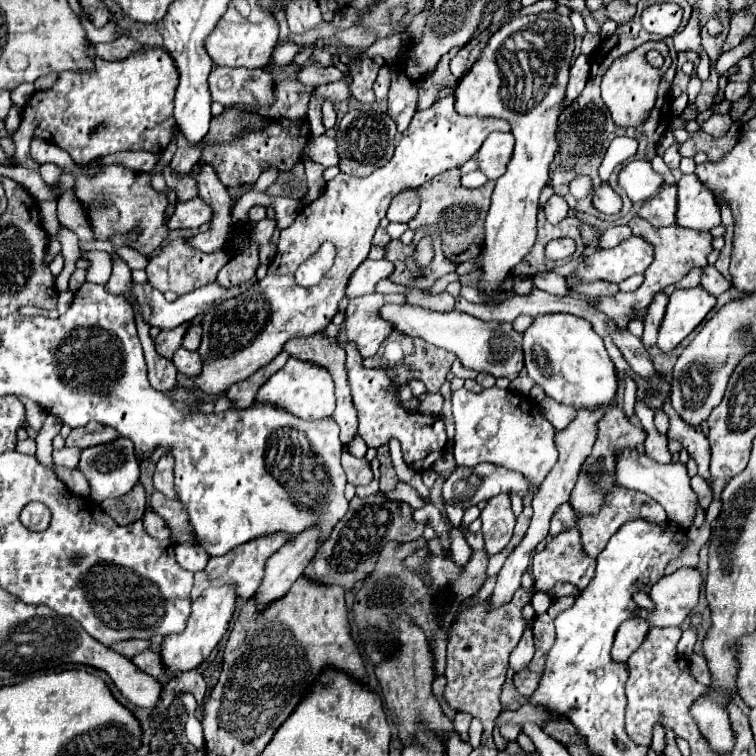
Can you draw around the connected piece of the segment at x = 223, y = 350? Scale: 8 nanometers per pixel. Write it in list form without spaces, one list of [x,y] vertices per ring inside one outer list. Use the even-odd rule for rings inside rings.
[[[448,94],[434,106],[414,114],[400,144],[396,146],[392,160],[384,168],[378,168],[366,178],[354,178],[340,172],[336,178],[326,182],[322,196],[306,204],[292,226],[280,232],[280,254],[268,266],[268,274],[244,294],[212,304],[204,312],[204,334],[198,348],[204,368],[196,380],[196,386],[208,394],[226,392],[232,384],[248,378],[252,372],[272,362],[284,348],[286,340],[310,336],[326,328],[332,316],[338,312],[338,304],[344,298],[344,288],[348,286],[352,272],[368,258],[374,232],[392,198],[404,188],[420,188],[436,174],[462,166],[474,158],[484,138],[494,130],[510,132],[510,126],[508,122],[496,118],[458,116],[454,110],[454,96]],[[326,240],[334,242],[336,246],[334,266],[318,286],[298,286],[294,282],[296,268]]]

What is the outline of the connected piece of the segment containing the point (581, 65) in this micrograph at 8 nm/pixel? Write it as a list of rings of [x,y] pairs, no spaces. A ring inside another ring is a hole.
[[[580,54],[580,56],[576,58],[576,62],[572,64],[572,68],[570,68],[570,82],[568,82],[568,96],[566,96],[568,104],[574,102],[574,100],[580,96],[580,92],[584,90],[586,80],[588,80],[588,72],[590,72],[588,56]]]

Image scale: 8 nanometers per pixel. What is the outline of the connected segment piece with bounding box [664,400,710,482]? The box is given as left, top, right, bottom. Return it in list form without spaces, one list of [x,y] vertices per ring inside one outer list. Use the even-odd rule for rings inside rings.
[[[670,400],[664,404],[664,412],[670,416],[670,428],[668,428],[668,440],[678,440],[682,446],[688,446],[688,452],[694,454],[700,475],[706,482],[710,478],[708,472],[708,462],[710,462],[710,450],[708,450],[708,440],[702,434],[700,428],[692,428],[690,424],[684,424],[680,416],[676,416],[676,410],[672,408]]]

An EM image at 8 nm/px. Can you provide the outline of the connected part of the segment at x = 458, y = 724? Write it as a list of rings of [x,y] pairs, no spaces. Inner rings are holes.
[[[456,712],[456,716],[454,716],[454,730],[458,732],[464,742],[468,742],[468,726],[470,726],[470,720],[472,720],[472,716],[468,712]]]

